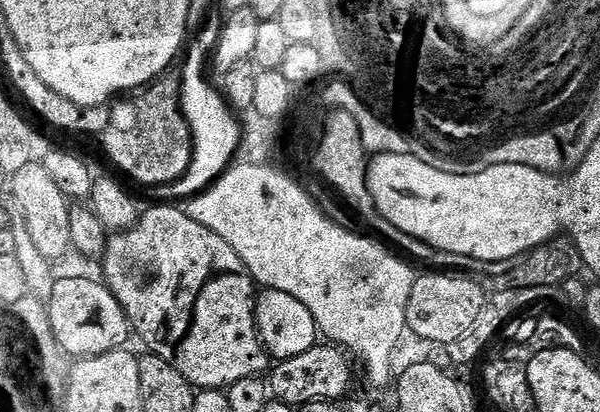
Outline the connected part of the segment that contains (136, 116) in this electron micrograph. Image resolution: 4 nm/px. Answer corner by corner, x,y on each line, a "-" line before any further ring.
172,66
146,88
115,102
120,104
110,105
109,126
103,131
101,143
108,158
139,184
173,183
189,170
194,140
182,110
182,86
182,71

